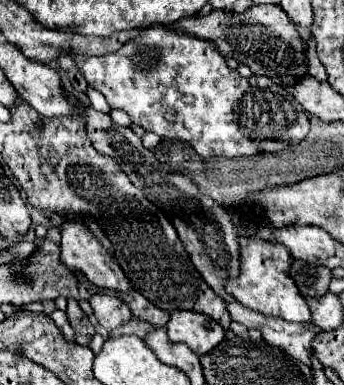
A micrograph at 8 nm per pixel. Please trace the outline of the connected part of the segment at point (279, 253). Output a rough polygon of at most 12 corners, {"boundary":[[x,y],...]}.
{"boundary":[[242,246],[240,276],[226,292],[286,322],[312,312],[290,276],[286,246]]}

